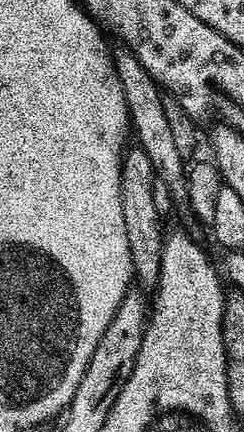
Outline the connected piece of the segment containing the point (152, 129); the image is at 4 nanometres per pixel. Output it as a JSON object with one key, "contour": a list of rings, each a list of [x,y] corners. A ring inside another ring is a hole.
{"contour":[[[119,44],[112,49],[116,73],[119,74],[120,85],[123,86],[124,101],[127,102],[130,127],[132,128],[138,147],[151,158],[154,177],[163,179],[170,188],[174,201],[186,199],[185,174],[187,171],[186,157],[179,154],[175,147],[175,138],[172,137],[171,126],[168,125],[167,114],[164,113],[164,95],[160,85],[157,85],[150,75],[143,70],[142,63],[128,47]]]}

